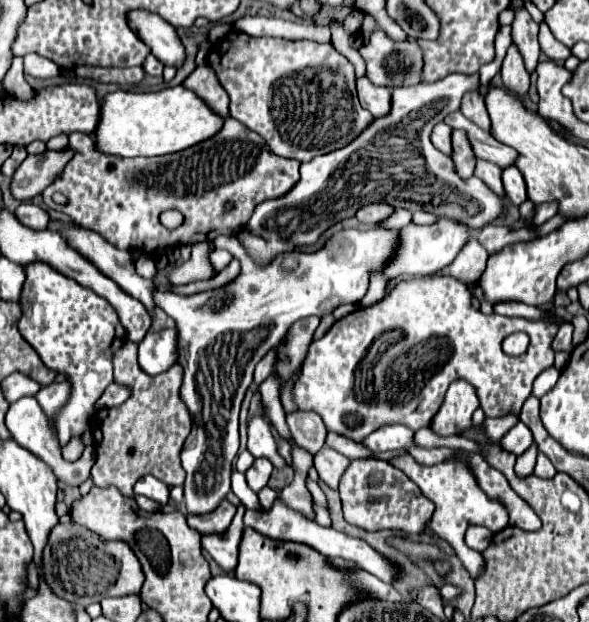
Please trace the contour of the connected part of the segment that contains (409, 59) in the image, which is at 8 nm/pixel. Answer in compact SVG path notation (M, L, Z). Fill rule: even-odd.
M374 29L368 37L368 41L362 43L360 55L366 61L366 77L374 85L394 89L394 87L402 87L402 85L418 85L420 83L420 71L424 67L424 55L420 53L420 47L414 41L394 43L386 33L380 33L380 29Z

